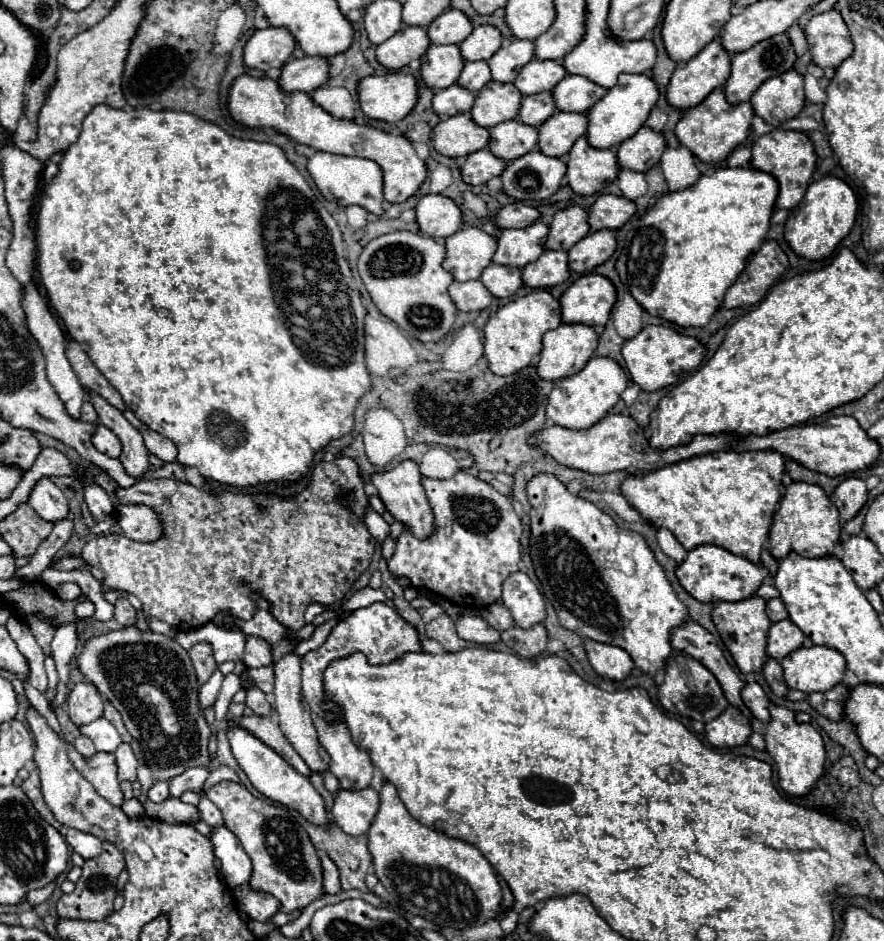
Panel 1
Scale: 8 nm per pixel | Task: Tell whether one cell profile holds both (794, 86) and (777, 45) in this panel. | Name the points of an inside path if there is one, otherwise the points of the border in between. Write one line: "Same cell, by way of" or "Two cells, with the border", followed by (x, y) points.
Two cells, with the border (749, 102), (750, 98), (755, 95), (755, 91), (766, 80), (774, 78), (774, 76), (780, 76), (780, 74), (793, 69)

